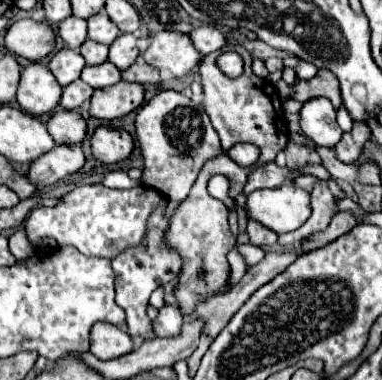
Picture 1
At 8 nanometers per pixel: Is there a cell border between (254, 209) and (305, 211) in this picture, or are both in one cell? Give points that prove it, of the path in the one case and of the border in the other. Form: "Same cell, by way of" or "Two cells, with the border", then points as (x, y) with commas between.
Same cell, by way of (279, 206)

